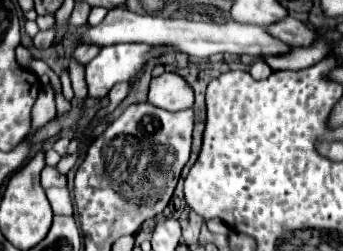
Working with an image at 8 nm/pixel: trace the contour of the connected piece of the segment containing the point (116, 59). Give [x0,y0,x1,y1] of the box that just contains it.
[86,43,170,99]

